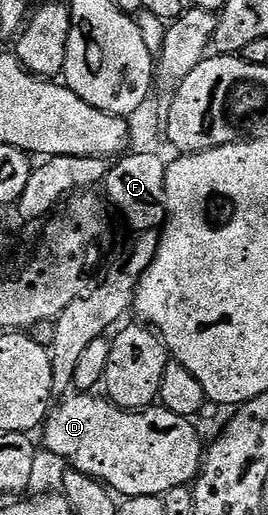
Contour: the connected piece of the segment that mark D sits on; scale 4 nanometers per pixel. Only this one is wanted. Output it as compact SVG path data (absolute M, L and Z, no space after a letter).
M68 394L60 405L48 413L48 419L42 425L44 444L60 460L69 460L77 472L84 472L93 480L99 480L113 493L121 497L159 496L164 497L175 488L189 487L200 474L206 455L206 444L200 441L196 428L187 416L179 416L163 406L141 408L120 408L111 400L98 394Z

